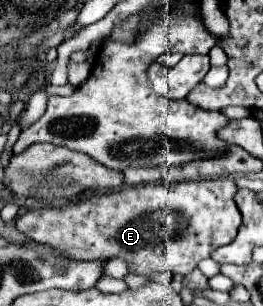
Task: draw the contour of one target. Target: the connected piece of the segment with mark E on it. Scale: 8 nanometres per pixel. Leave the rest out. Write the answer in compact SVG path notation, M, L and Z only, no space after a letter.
M229 179L211 181L183 181L173 185L137 185L119 193L99 195L85 199L65 209L35 209L17 219L17 229L37 243L47 243L53 249L69 255L75 261L109 261L113 257L123 259L129 265L129 273L151 275L159 269L187 275L197 269L197 263L211 257L213 249L227 245L237 235L241 225L241 213L233 201L237 185Z

